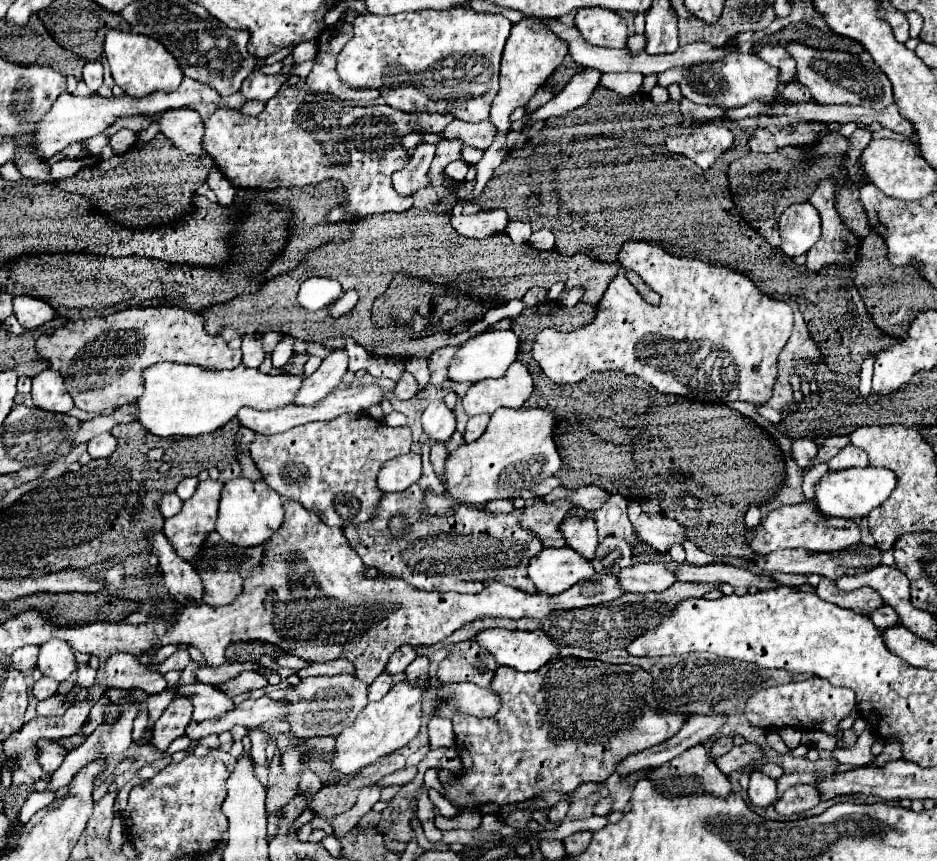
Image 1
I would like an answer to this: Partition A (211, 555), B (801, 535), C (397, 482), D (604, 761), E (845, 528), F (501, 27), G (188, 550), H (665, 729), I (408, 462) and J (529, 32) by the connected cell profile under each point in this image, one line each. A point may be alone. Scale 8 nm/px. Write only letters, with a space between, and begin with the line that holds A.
A
B E
C I
D H
F
G
J

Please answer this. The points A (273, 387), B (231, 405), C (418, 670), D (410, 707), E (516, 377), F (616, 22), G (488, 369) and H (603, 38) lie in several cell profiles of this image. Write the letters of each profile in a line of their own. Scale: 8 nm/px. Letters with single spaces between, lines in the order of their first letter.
A B
C
D
E
F H
G

